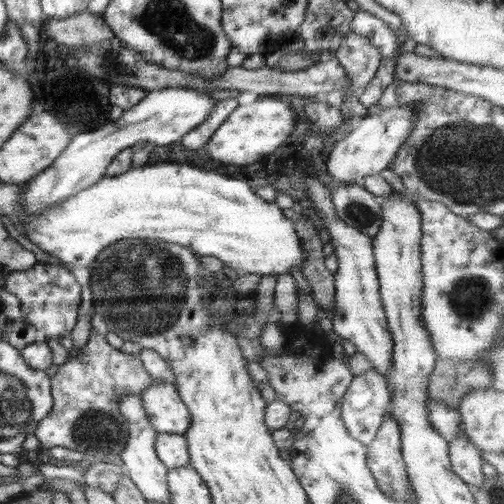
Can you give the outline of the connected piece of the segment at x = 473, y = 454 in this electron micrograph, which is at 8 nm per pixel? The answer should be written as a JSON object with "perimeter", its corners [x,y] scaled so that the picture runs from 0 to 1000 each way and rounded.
{"perimeter":[[[913,861],[905,875],[891,881],[891,909],[901,937],[929,960],[931,968],[952,968],[960,960],[960,940],[956,938],[958,911],[950,893],[925,869],[923,861]]]}

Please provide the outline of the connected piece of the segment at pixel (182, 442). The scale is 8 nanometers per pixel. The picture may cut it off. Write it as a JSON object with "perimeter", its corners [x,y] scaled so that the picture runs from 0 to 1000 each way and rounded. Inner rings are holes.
{"perimeter":[[[313,857],[310,869],[308,893],[313,911],[329,923],[331,933],[377,921],[371,875],[361,861]]]}

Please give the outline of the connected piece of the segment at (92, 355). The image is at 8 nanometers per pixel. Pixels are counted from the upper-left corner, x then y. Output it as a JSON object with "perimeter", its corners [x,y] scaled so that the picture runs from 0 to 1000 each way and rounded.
{"perimeter":[[[185,653],[175,683],[157,694],[157,702],[119,724],[101,750],[105,808],[67,855],[79,889],[91,897],[123,885],[169,905],[238,903],[258,855],[250,829],[238,817],[238,788],[244,778],[286,780],[312,752],[288,734],[276,704],[222,690],[208,667]]]}

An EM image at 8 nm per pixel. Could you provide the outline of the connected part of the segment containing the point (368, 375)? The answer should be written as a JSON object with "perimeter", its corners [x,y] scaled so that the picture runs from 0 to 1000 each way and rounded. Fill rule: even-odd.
{"perimeter":[[[736,732],[722,742],[714,742],[714,746],[706,746],[683,780],[675,806],[677,831],[690,851],[692,863],[722,887],[734,887],[750,849],[758,841],[762,821],[768,817],[770,798],[774,798],[772,764],[758,742]]]}

